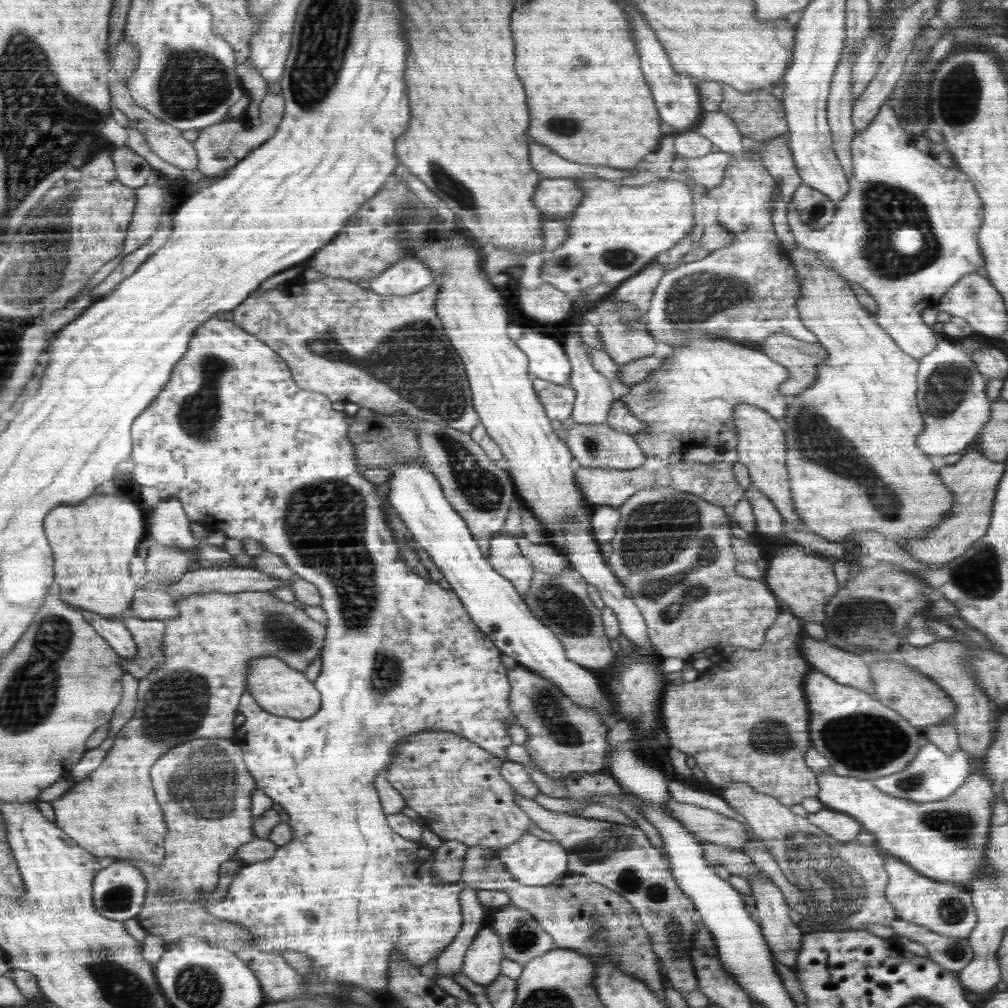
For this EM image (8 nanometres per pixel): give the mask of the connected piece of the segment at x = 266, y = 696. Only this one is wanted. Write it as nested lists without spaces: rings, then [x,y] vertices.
[[[273,656],[258,657],[250,662],[245,690],[253,697],[262,710],[276,716],[304,720],[316,715],[321,706],[321,693],[316,685],[306,678],[304,672],[290,668],[285,662]]]

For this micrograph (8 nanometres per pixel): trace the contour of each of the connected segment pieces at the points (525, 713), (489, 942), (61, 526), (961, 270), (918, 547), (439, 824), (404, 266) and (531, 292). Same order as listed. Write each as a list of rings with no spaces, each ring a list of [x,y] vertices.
[[[517,665],[508,672],[509,707],[517,723],[528,733],[523,746],[533,763],[551,778],[567,778],[575,772],[604,771],[610,730],[601,716],[588,707],[577,705],[552,682],[524,666]]]
[[[484,927],[465,952],[463,973],[484,988],[500,974],[500,962],[504,962],[502,958],[505,958],[500,941],[498,932],[492,927]]]
[[[102,490],[89,499],[75,505],[60,505],[54,509],[45,520],[50,542],[54,544],[55,559],[57,560],[57,580],[62,590],[60,594],[66,604],[76,610],[96,612],[106,618],[123,617],[132,610],[136,600],[137,590],[140,588],[132,579],[130,564],[139,558],[138,548],[144,545],[146,538],[146,516],[144,510],[128,496],[116,494],[102,494]]]
[[[884,103],[878,114],[874,117],[874,120],[868,124],[866,130],[858,132],[856,136],[853,136],[852,143],[850,143],[850,155],[852,155],[852,172],[848,176],[850,182],[850,192],[846,194],[846,200],[842,200],[836,212],[832,217],[832,220],[825,226],[825,228],[813,229],[811,226],[802,222],[800,213],[796,210],[796,204],[791,203],[787,206],[787,219],[789,228],[794,235],[795,242],[798,245],[802,245],[804,248],[812,249],[817,252],[816,258],[826,266],[830,268],[832,272],[840,275],[848,281],[857,283],[863,290],[868,291],[870,296],[873,296],[875,303],[878,306],[878,311],[874,316],[876,321],[890,336],[896,341],[896,343],[910,356],[913,356],[920,362],[921,358],[929,355],[937,346],[937,336],[934,336],[930,332],[930,328],[922,322],[922,312],[926,308],[932,306],[934,302],[934,296],[942,296],[947,290],[950,290],[962,276],[966,274],[972,274],[972,272],[982,273],[986,260],[980,256],[981,252],[978,250],[978,242],[976,242],[976,234],[978,234],[978,228],[982,224],[982,202],[974,190],[974,186],[968,182],[968,176],[957,168],[946,168],[942,164],[938,164],[938,161],[933,155],[921,152],[916,146],[910,144],[910,136],[902,130],[901,121],[898,120],[898,116],[890,103]]]
[[[969,449],[962,452],[956,464],[937,469],[937,475],[942,479],[945,487],[953,492],[951,509],[945,514],[945,519],[935,527],[924,530],[926,536],[912,544],[902,544],[904,550],[909,552],[916,560],[924,564],[939,564],[944,566],[948,562],[965,554],[979,538],[988,530],[993,500],[998,488],[998,483],[1005,465],[998,461],[989,461],[984,453],[979,450]]]
[[[424,731],[418,732],[418,736],[406,738],[406,740],[396,748],[396,753],[393,754],[393,763],[385,770],[389,783],[405,797],[408,808],[412,808],[412,810],[419,813],[419,818],[422,819],[421,824],[423,825],[423,828],[432,830],[432,832],[434,832],[436,836],[439,836],[442,841],[460,841],[470,847],[488,847],[491,849],[514,844],[521,836],[524,836],[525,833],[527,833],[528,828],[532,826],[533,822],[528,813],[516,803],[513,787],[500,774],[503,760],[494,753],[481,748],[480,745],[474,744],[473,741],[465,740],[465,738],[456,736],[456,734],[452,733],[453,732],[444,731]]]
[[[404,258],[386,268],[384,274],[378,274],[369,280],[370,289],[374,292],[387,295],[409,295],[425,286],[432,284],[438,274],[432,273],[424,263],[414,258]]]
[[[544,282],[534,289],[527,289],[522,285],[519,287],[520,304],[528,316],[542,322],[558,322],[562,326],[568,322],[574,310],[573,295]]]

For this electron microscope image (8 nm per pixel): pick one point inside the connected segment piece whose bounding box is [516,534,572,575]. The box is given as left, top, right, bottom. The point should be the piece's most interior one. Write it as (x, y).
(545, 558)

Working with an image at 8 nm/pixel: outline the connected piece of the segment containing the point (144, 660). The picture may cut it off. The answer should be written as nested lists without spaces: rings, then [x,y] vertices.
[[[129,617],[126,626],[132,631],[138,645],[137,659],[124,659],[122,667],[127,673],[132,672],[138,679],[152,676],[166,664],[165,650],[168,622],[164,620]]]

